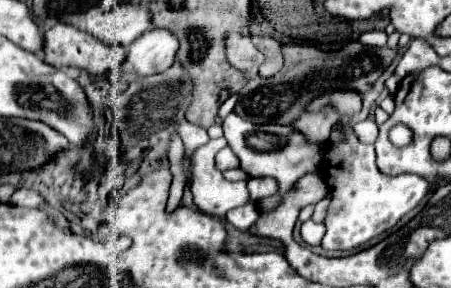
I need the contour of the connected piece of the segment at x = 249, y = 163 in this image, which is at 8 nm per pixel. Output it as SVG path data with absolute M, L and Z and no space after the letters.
M230 113L224 123L224 137L228 141L228 147L234 151L234 155L240 159L240 169L248 177L274 177L278 181L278 193L276 195L260 200L256 207L261 215L270 211L282 201L282 193L288 191L296 179L300 179L306 173L318 171L318 165L322 161L322 143L306 143L304 137L294 131L290 125L254 125L250 121L244 121L236 113Z

